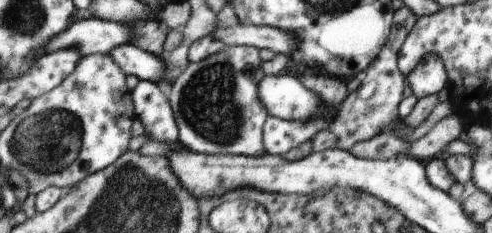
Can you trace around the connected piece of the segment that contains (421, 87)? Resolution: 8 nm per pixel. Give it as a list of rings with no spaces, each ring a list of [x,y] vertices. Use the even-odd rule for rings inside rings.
[[[425,54],[419,64],[407,74],[407,82],[416,98],[440,94],[449,85],[446,66],[437,54]]]

